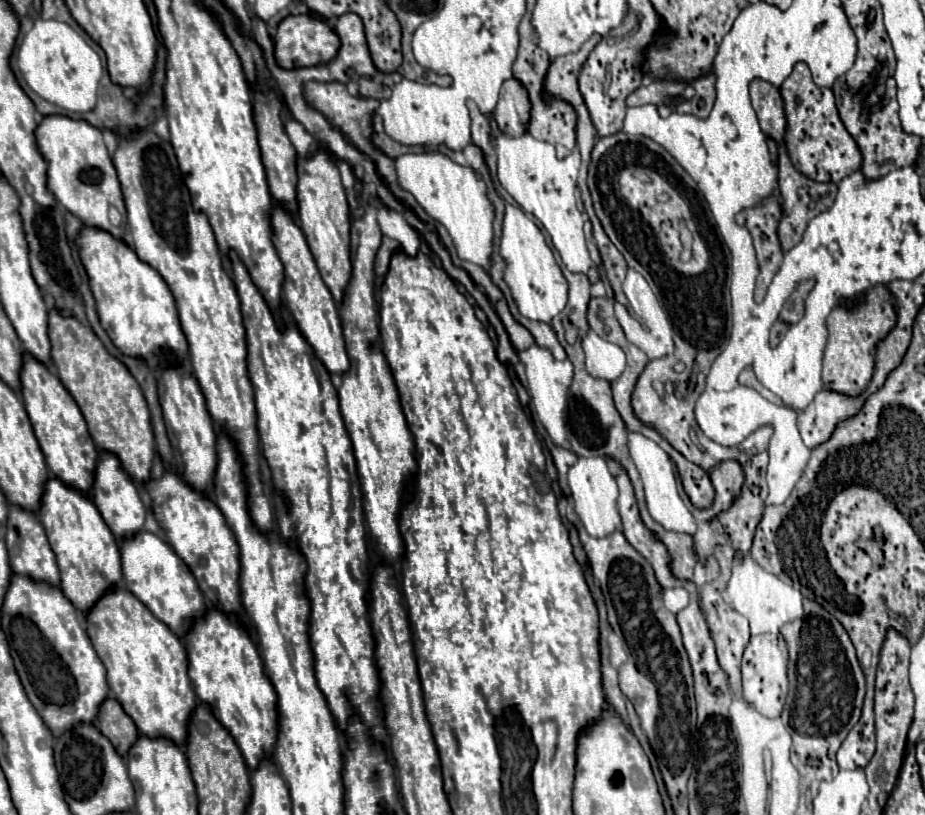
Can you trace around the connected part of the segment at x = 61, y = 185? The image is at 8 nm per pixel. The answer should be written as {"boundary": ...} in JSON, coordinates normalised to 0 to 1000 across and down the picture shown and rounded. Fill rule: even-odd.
{"boundary":[[[50,141],[39,156],[39,180],[52,200],[50,229],[76,261],[89,269],[95,279],[106,279],[123,291],[134,291],[134,276],[125,279],[117,269],[117,256],[125,254],[136,266],[128,215],[117,183],[110,171],[110,161],[91,146],[76,146],[71,141]]]}

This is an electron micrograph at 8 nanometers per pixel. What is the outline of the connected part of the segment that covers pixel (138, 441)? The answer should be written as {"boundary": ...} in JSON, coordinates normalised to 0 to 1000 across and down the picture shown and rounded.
{"boundary":[[[58,377],[52,384],[52,411],[56,421],[56,450],[67,472],[82,490],[102,544],[112,553],[125,556],[145,590],[160,590],[169,561],[169,541],[164,534],[160,497],[147,465],[134,445],[115,431],[99,401],[80,394],[80,389],[67,389]]]}

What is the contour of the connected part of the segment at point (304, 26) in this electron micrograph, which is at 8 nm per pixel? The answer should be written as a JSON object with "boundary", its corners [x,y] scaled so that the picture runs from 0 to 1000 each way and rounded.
{"boundary":[[[311,18],[303,31],[296,45],[298,53],[298,72],[307,85],[318,82],[337,82],[346,77],[355,77],[368,58],[365,43],[355,33],[355,28],[339,18]]]}

